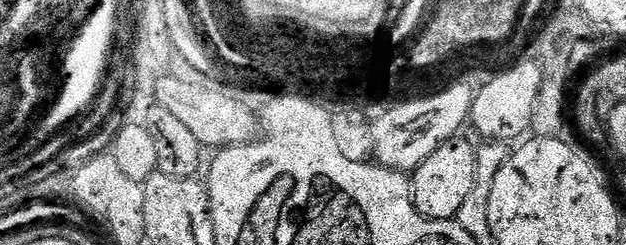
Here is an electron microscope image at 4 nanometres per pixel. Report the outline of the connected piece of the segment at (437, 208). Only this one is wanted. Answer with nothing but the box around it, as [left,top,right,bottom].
[410,136,477,222]

